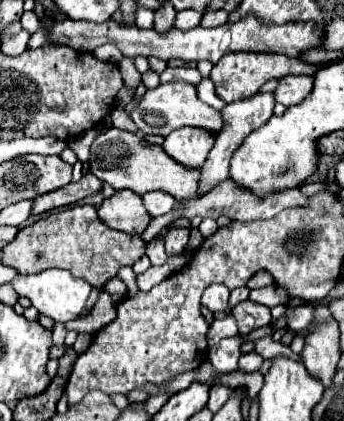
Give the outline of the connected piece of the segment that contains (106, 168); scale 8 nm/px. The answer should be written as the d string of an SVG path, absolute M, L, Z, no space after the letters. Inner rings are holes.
M110 127L94 139L90 149L90 171L118 191L130 189L138 195L150 191L164 191L170 193L176 201L194 199L198 195L200 169L182 167L182 163L176 163L170 155L166 155L160 145L150 145L136 133L116 127Z

